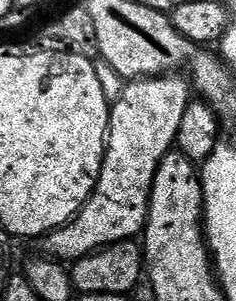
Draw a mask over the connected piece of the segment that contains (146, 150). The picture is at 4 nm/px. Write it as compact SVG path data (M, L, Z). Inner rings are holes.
M181 75L143 77L124 86L109 110L109 136L105 138L105 158L95 191L66 225L45 234L44 252L48 256L72 263L109 245L134 240L144 230L155 171L176 146L179 123L191 100L190 78L177 76Z

